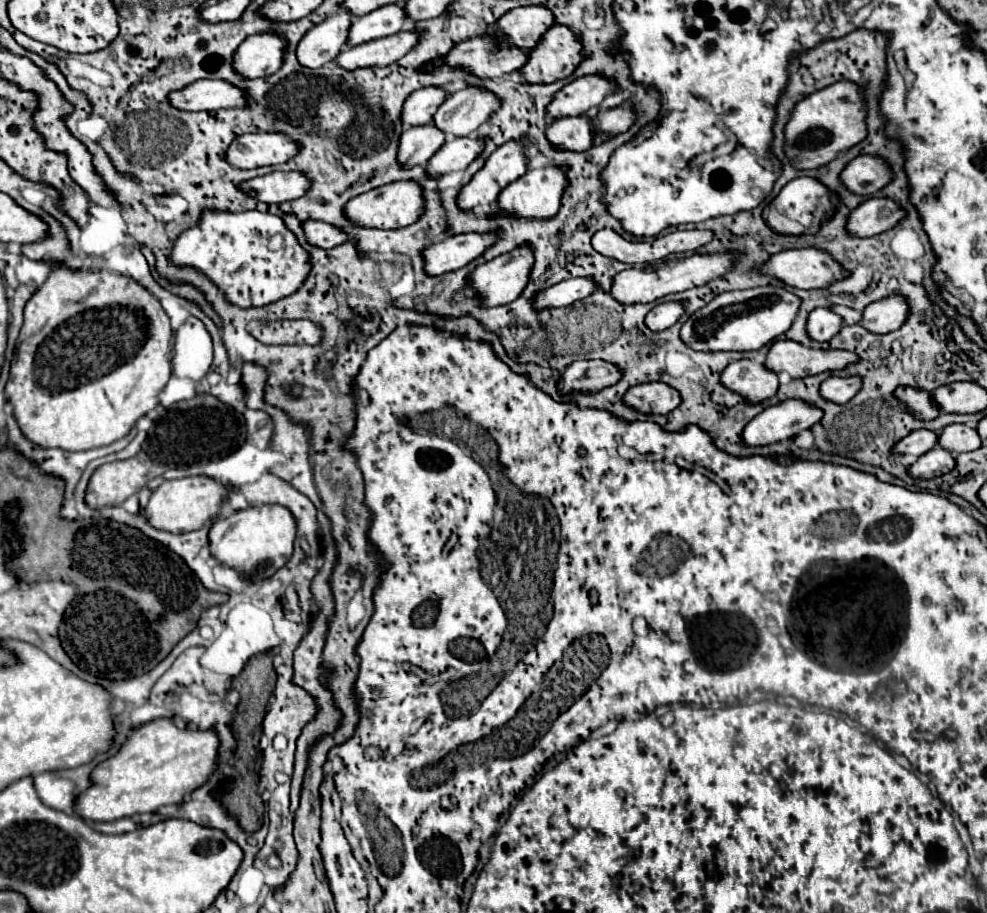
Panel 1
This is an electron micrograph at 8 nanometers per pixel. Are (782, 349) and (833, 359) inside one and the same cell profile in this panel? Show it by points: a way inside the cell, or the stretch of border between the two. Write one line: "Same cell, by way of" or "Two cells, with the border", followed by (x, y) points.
Same cell, by way of (808, 355)

